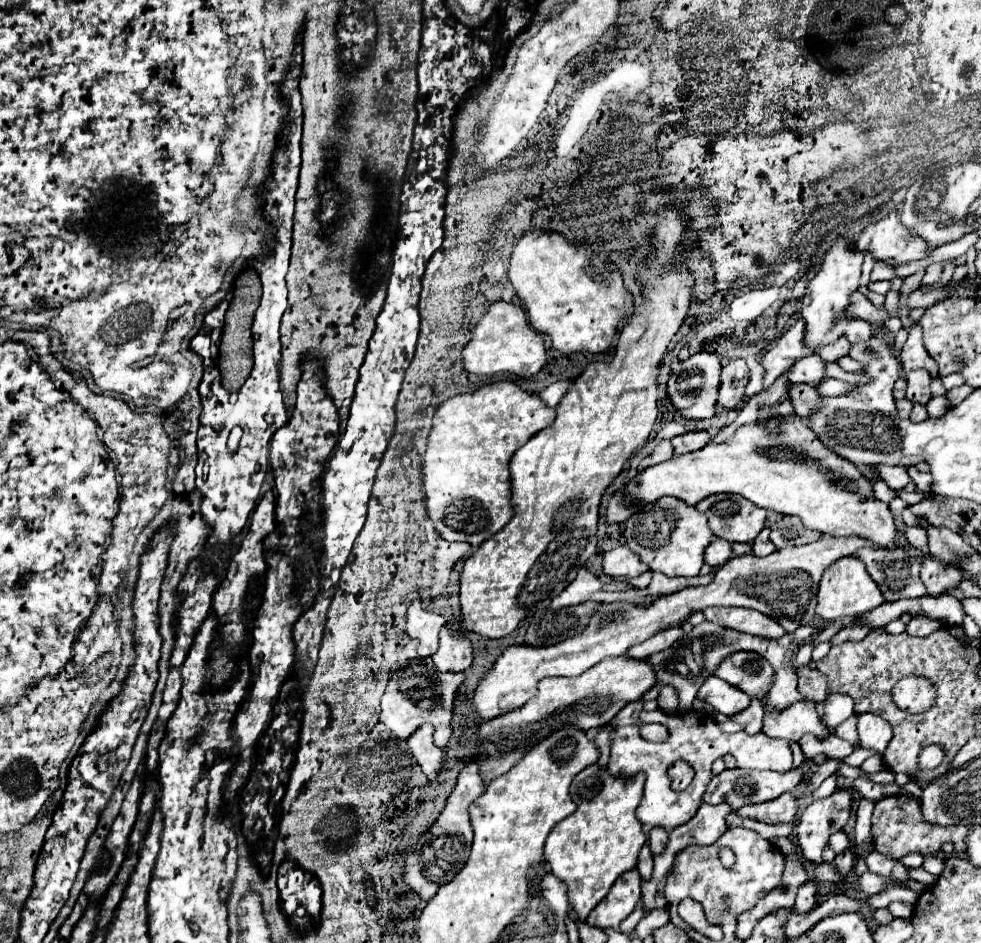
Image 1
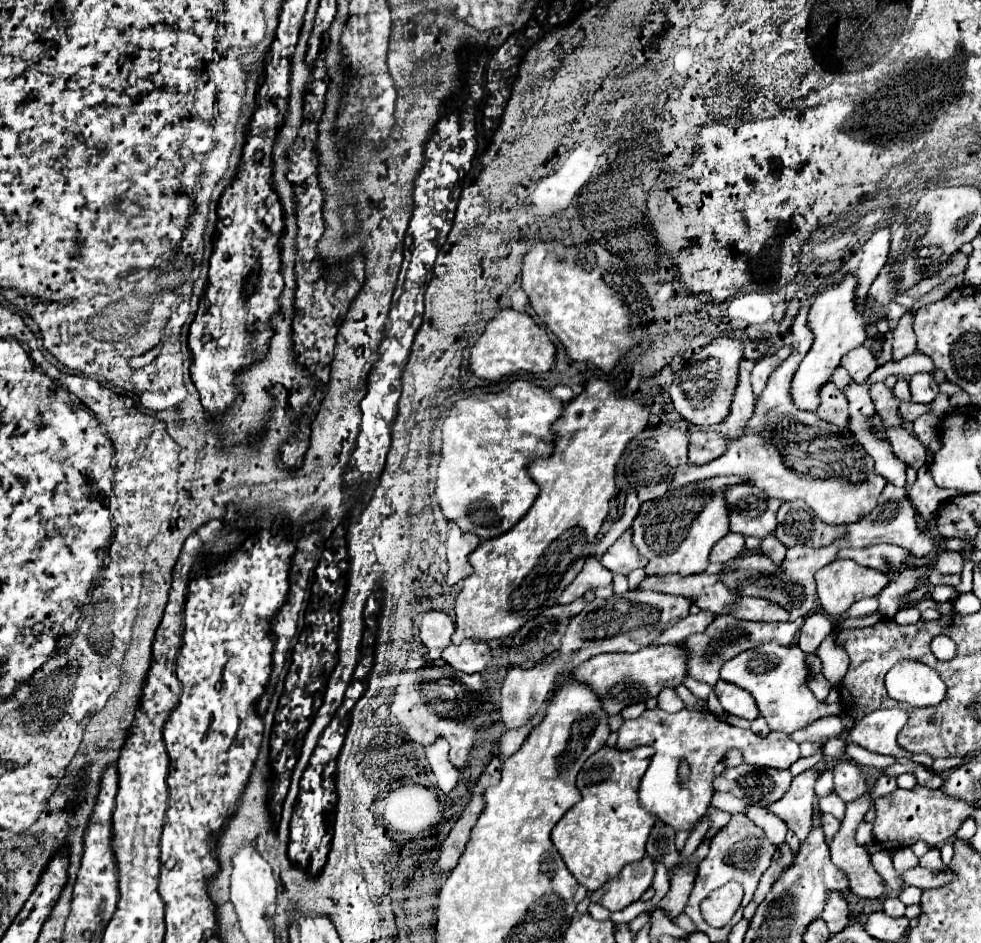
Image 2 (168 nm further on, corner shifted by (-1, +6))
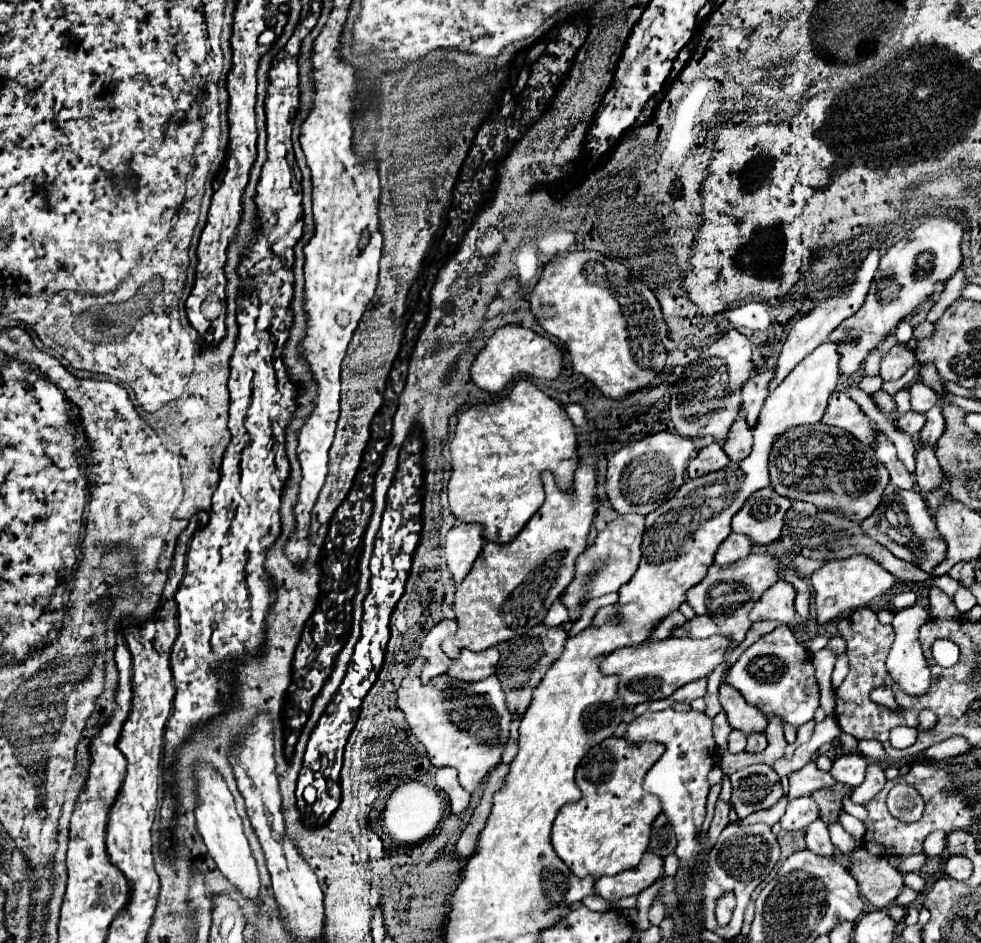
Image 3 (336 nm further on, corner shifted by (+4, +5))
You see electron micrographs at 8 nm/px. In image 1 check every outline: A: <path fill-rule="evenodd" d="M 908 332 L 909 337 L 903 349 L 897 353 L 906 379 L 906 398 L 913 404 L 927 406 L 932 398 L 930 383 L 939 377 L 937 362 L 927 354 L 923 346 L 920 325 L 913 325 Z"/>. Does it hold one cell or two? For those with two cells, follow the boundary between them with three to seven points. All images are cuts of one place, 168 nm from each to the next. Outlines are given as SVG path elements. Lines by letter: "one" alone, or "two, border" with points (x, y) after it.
A: two, border (903, 373), (908, 370), (923, 368), (932, 379)

